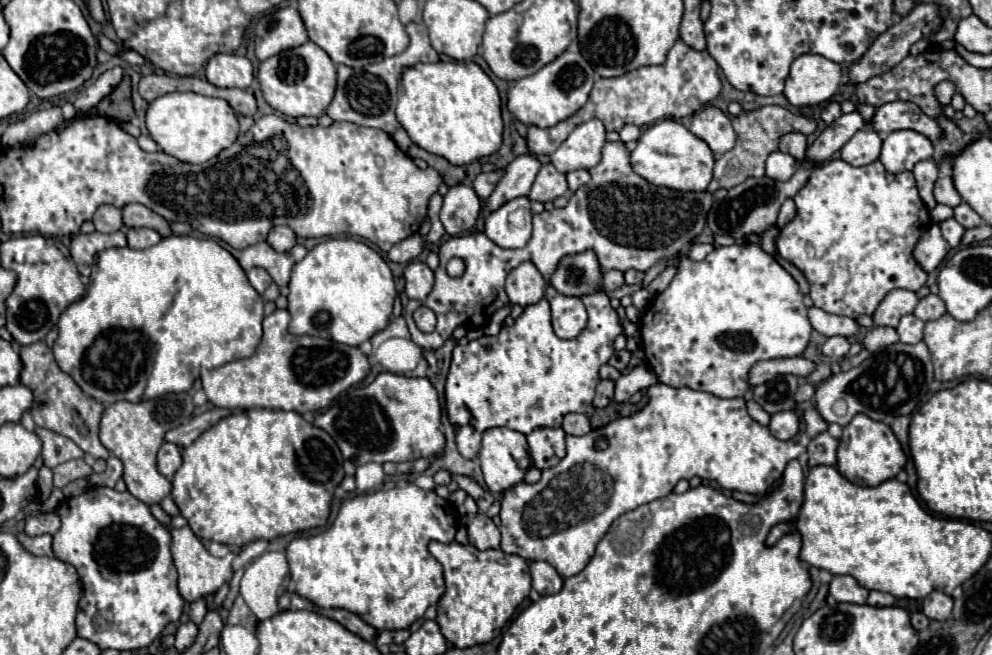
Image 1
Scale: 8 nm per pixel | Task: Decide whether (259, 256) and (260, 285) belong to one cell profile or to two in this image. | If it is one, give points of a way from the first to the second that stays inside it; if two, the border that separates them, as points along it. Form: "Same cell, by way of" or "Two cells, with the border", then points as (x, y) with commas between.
Two cells, with the border (246, 272), (254, 268), (265, 269), (265, 271), (267, 271), (267, 273), (271, 275), (274, 282)

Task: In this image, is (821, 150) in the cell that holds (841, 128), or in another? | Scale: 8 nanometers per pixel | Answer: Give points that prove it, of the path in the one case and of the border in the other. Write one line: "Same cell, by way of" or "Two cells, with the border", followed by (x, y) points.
Same cell, by way of (832, 146)

